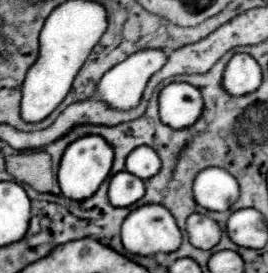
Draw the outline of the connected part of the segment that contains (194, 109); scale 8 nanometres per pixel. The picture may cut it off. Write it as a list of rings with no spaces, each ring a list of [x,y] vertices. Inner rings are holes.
[[[183,82],[167,84],[159,94],[159,116],[161,122],[179,130],[193,126],[203,112],[201,92]]]

